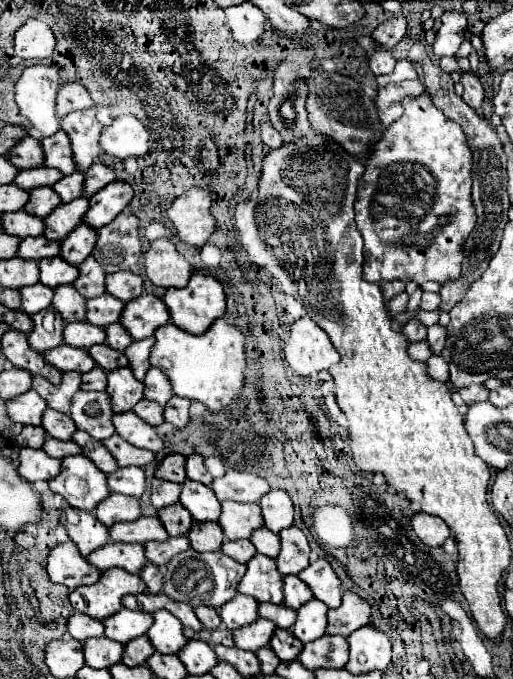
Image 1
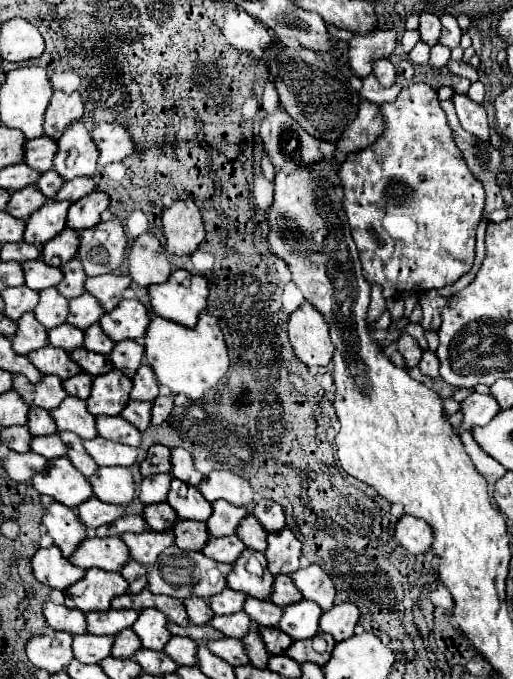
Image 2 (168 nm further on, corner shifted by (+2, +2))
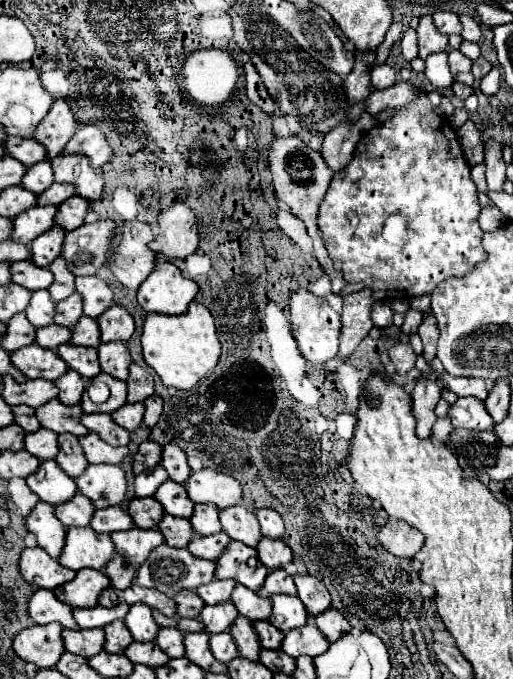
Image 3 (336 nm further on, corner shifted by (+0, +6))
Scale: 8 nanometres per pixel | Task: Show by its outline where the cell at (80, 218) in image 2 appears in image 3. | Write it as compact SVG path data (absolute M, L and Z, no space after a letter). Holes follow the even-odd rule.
M69 197L63 205L59 205L55 223L67 231L73 231L85 223L89 209L91 209L89 201L81 201L81 197Z

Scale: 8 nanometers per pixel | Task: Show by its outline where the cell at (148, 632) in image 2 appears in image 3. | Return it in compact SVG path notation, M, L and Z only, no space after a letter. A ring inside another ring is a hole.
M131 605L129 615L125 617L125 625L129 627L135 641L153 641L159 625L153 619L153 611L147 605Z

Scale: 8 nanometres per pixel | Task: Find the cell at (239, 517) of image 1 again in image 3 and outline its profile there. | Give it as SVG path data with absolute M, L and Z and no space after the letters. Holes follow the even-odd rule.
M195 505L193 517L189 521L193 525L193 531L199 535L213 535L221 531L219 509L215 505Z

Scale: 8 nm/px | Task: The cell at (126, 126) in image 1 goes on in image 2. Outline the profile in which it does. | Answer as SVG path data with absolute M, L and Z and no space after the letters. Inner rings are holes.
M97 123L91 129L91 139L99 149L99 165L123 161L135 151L127 129L117 123Z

